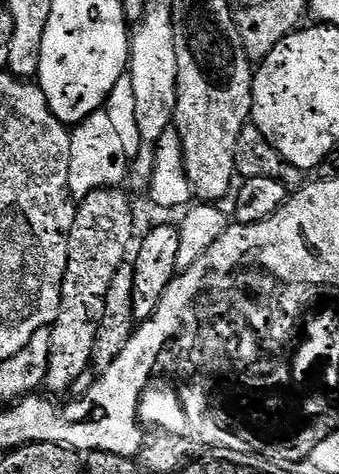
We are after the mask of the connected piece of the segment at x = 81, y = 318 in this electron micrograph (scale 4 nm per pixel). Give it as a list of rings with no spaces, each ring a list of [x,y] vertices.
[[[112,187],[96,189],[84,200],[79,201],[76,209],[76,217],[74,218],[74,226],[70,230],[70,238],[68,239],[68,265],[66,266],[66,274],[62,282],[62,298],[60,299],[60,309],[58,310],[58,318],[55,324],[51,325],[52,329],[52,350],[50,352],[50,366],[48,367],[48,379],[46,381],[46,388],[49,393],[64,392],[80,375],[83,374],[87,368],[92,364],[92,351],[94,350],[94,342],[98,334],[98,326],[102,322],[102,314],[106,306],[106,290],[110,290],[110,278],[114,278],[114,274],[118,270],[120,264],[125,263],[126,256],[124,256],[124,244],[128,244],[132,240],[132,204],[128,201],[128,196],[124,193],[123,187]]]

